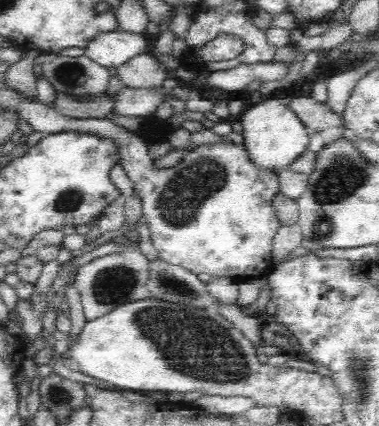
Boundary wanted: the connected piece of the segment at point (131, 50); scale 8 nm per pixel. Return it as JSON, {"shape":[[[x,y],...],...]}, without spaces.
{"shape":[[[113,31],[94,37],[84,47],[84,55],[92,62],[114,72],[133,56],[147,51],[147,48],[143,35]]]}

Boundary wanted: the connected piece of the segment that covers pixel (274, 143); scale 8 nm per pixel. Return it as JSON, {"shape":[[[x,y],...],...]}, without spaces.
{"shape":[[[262,100],[241,113],[238,120],[242,124],[243,145],[250,162],[260,170],[278,173],[292,166],[306,152],[309,133],[300,119],[281,100]]]}

